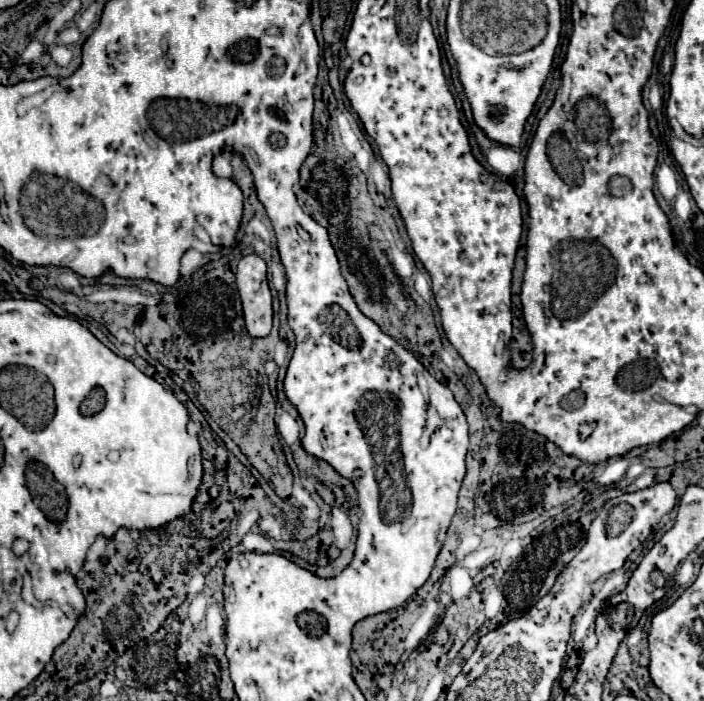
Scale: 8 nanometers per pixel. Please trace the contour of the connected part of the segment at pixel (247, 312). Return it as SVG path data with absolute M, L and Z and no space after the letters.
M247 255L239 261L237 267L237 289L243 303L245 327L251 337L267 337L271 331L271 291L267 285L267 265L259 255Z

